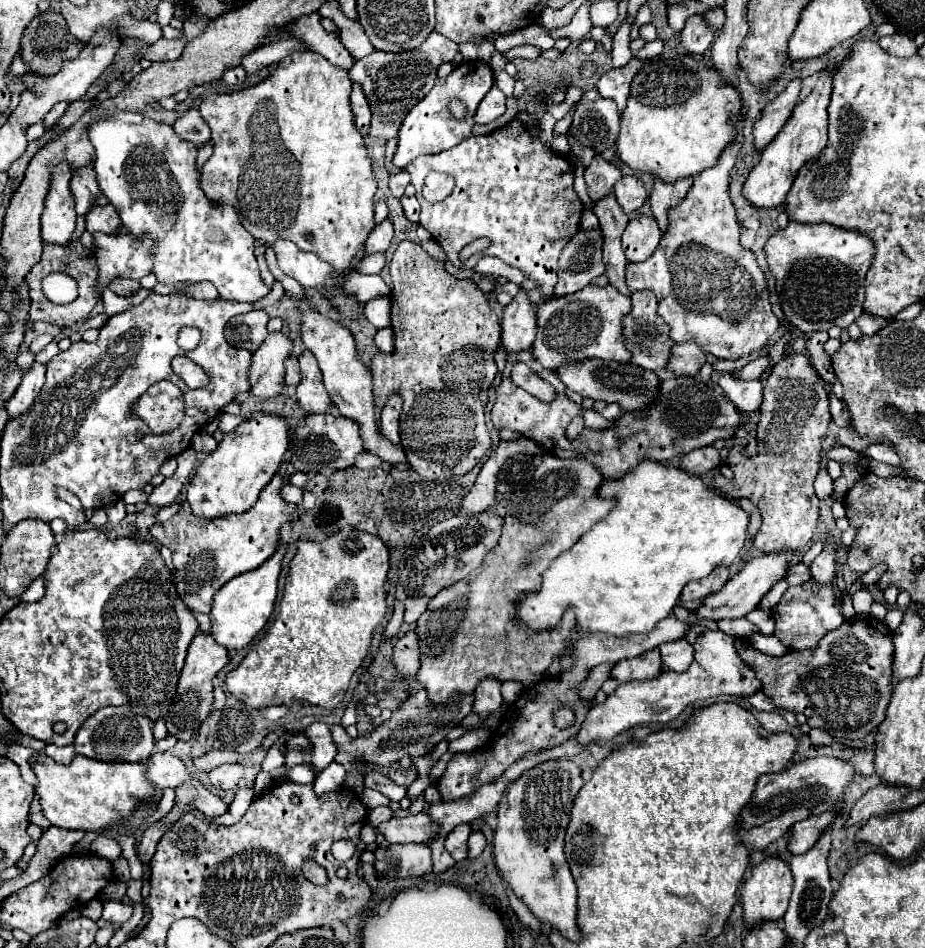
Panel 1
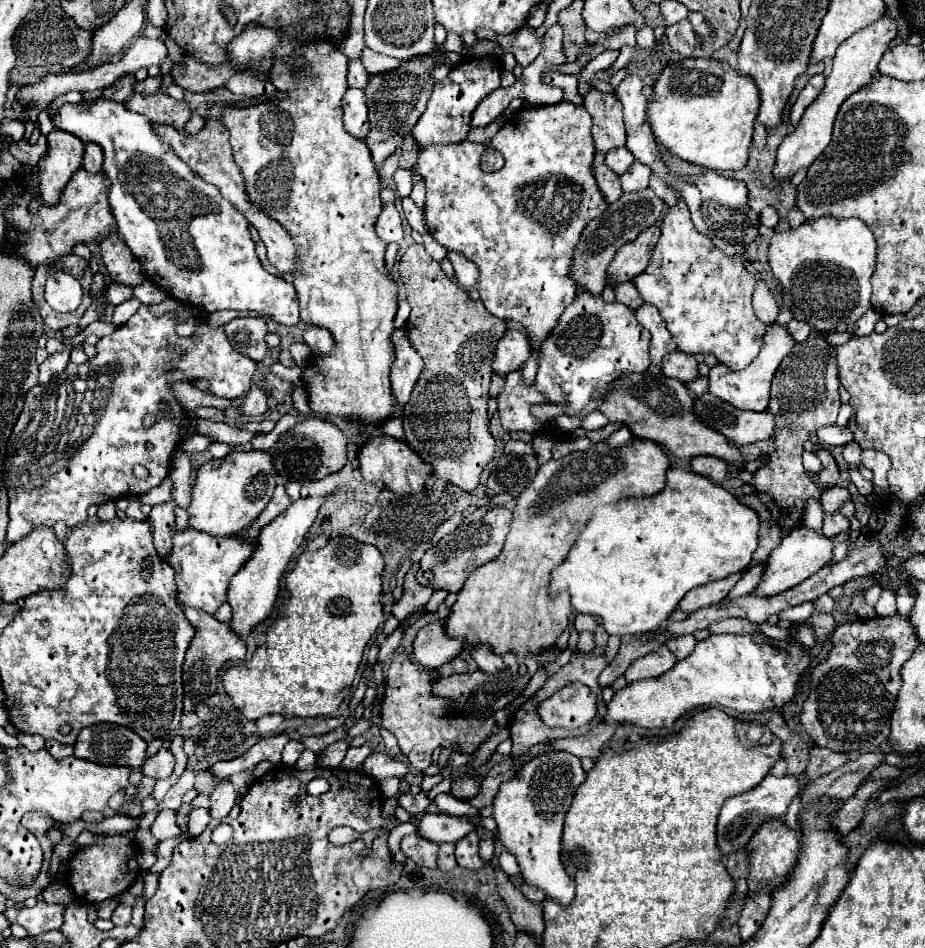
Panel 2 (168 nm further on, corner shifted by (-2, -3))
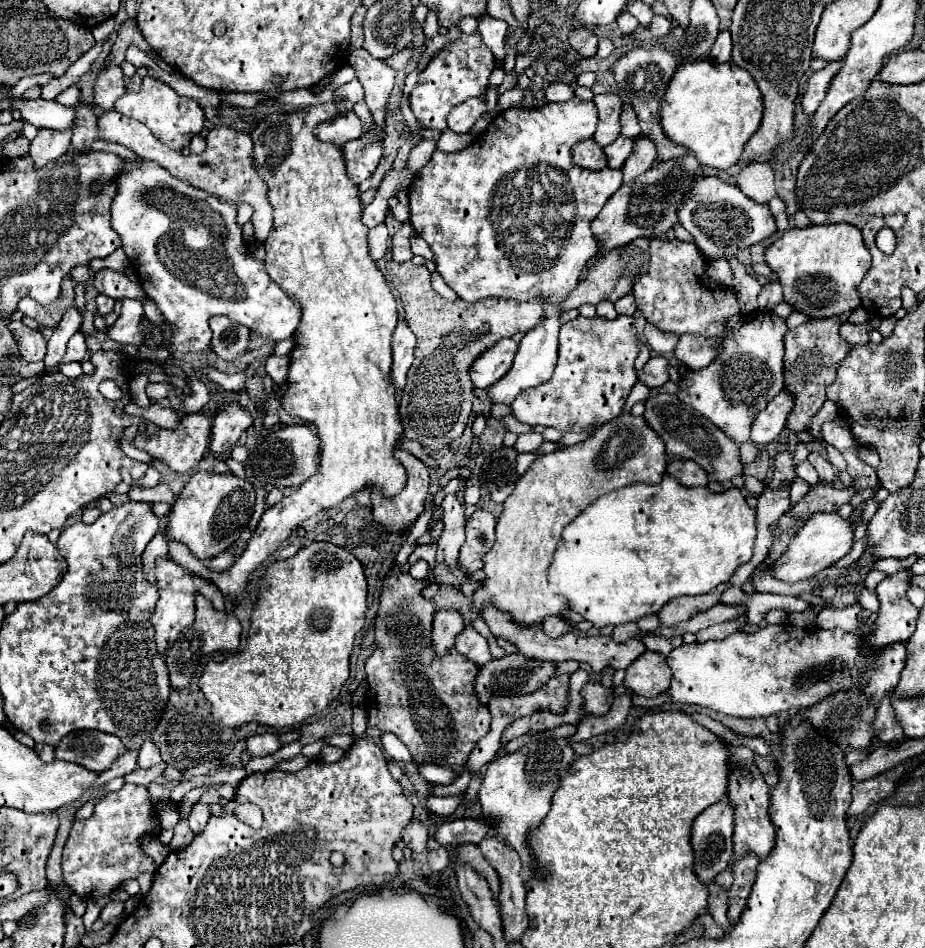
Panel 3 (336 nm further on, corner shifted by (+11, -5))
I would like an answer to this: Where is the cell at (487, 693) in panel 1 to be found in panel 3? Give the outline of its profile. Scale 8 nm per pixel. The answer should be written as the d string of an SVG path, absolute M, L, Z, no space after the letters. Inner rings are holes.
M466 626L464 632L460 632L460 636L456 636L454 648L478 666L484 666L488 660L492 660L486 638L482 638L472 626Z

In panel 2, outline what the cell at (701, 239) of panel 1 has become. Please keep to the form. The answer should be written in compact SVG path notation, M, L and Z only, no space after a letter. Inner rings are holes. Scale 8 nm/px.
M679 200L661 222L661 238L653 250L649 266L633 284L641 298L657 306L677 348L687 354L713 354L731 370L741 370L759 354L763 334L769 324L755 316L751 298L755 276L747 270L747 254L729 258L717 250L705 234L697 232L685 200Z

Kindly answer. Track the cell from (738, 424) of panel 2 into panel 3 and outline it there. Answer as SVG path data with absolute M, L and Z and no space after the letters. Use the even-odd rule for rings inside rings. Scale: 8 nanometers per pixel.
M782 390L766 406L766 410L760 412L760 416L754 420L750 440L756 446L770 444L786 428L786 420L788 420L788 414L792 412L792 408L794 408L794 394L790 394L788 390Z

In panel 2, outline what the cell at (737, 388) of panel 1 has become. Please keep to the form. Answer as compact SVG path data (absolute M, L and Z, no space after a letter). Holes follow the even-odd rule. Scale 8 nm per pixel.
M769 324L767 332L765 332L765 344L761 346L761 352L747 368L743 368L739 372L731 372L725 364L717 364L709 370L709 392L715 394L717 398L725 400L727 404L731 404L735 408L741 408L741 410L753 410L753 412L767 410L771 378L773 378L777 366L781 364L781 360L791 352L793 346L795 346L795 340L787 334L785 328L781 328L777 324Z

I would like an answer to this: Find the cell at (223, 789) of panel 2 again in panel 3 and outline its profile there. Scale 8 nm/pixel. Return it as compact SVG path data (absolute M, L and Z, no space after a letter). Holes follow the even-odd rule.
M204 802L194 804L194 808L192 808L190 816L188 816L188 826L190 826L190 830L192 830L194 834L200 834L200 832L204 830L208 818L210 818L210 808L208 808L208 804L204 804Z

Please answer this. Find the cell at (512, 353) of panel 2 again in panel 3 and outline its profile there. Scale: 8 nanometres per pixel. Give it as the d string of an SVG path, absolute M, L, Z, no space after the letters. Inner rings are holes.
M512 338L498 340L492 348L484 350L470 368L470 380L474 388L488 388L498 382L510 368L518 344Z

